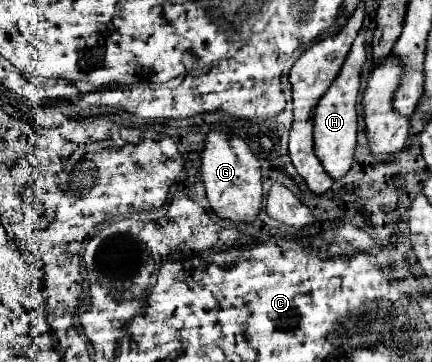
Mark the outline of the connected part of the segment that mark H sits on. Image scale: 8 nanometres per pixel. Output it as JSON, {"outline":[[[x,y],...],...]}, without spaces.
{"outline":[[[364,29],[360,35],[354,39],[352,49],[334,79],[334,83],[328,87],[324,97],[320,99],[316,111],[314,111],[314,153],[320,159],[324,171],[332,179],[340,179],[342,175],[348,173],[354,157],[354,147],[356,147],[356,99],[360,91],[360,69],[366,61],[366,49],[364,49]]]}

